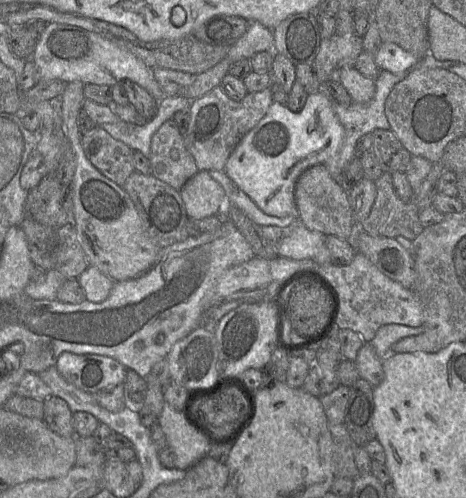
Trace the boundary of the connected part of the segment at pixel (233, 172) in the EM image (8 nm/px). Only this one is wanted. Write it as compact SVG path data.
M324 93L308 94L306 103L299 112L272 102L265 116L237 144L227 159L224 171L265 214L274 217L296 215L294 191L297 179L307 168L324 164L334 157L340 151L343 141L344 128L334 112L331 100Z

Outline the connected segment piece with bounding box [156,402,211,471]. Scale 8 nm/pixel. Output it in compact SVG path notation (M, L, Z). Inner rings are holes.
M165 402L156 423L163 430L167 446L174 454L176 469L186 471L207 456L210 443L181 411Z

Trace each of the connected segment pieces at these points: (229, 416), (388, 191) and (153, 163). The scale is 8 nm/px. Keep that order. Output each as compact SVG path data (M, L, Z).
M226 386L213 394L198 398L193 403L191 412L196 421L209 429L219 441L228 441L238 434L249 420L251 405L238 388Z
M383 172L374 183L377 192L376 198L368 217L359 223L361 230L372 236L388 238L403 236L411 241L414 240L424 229L419 219L419 209L413 202L405 202L398 197L391 173Z
M173 119L166 120L152 136L148 159L150 174L178 191L198 172Z

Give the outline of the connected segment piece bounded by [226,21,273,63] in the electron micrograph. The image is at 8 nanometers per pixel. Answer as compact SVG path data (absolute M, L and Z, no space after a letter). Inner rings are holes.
M248 21L246 32L229 48L226 58L231 63L242 59L250 59L260 51L273 49L272 30L258 21Z

